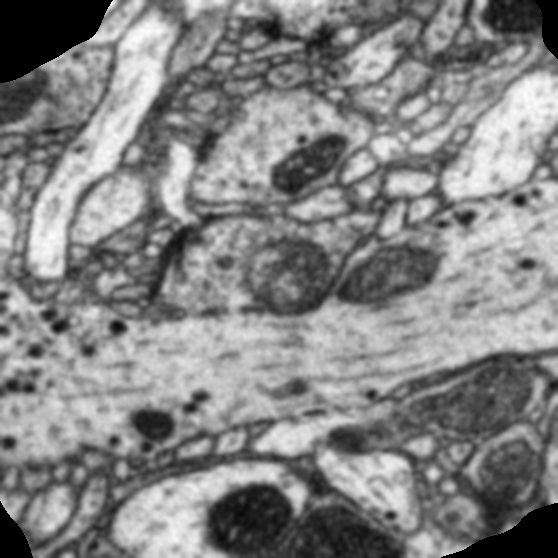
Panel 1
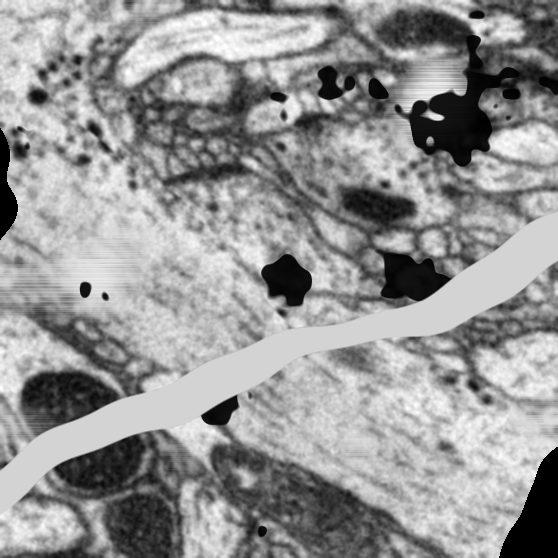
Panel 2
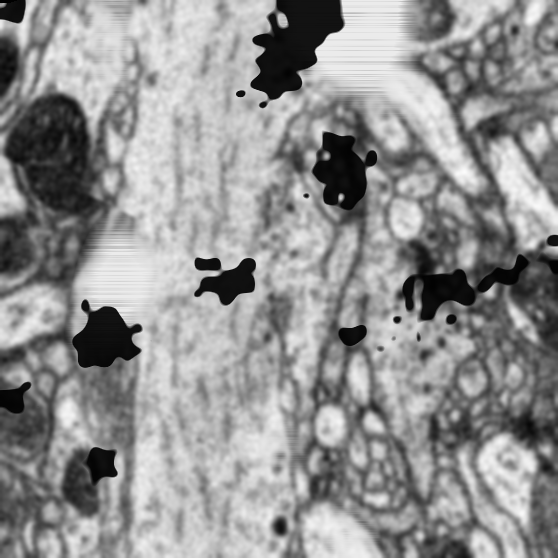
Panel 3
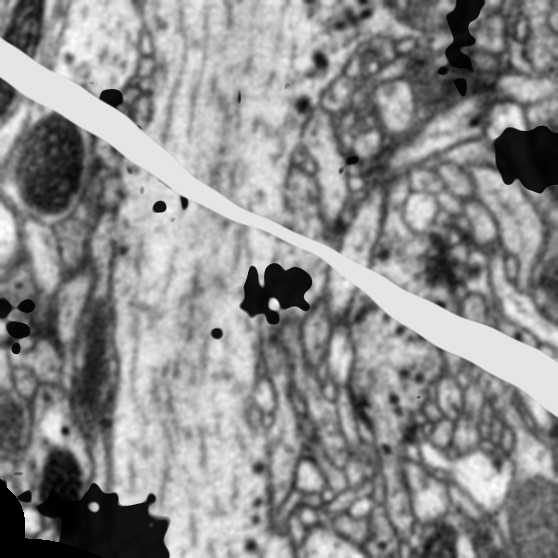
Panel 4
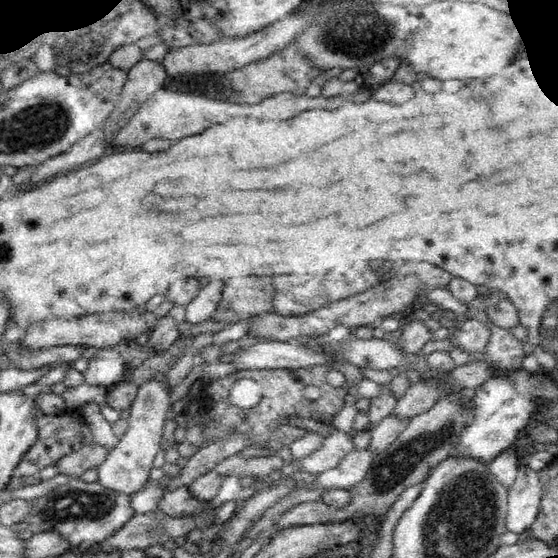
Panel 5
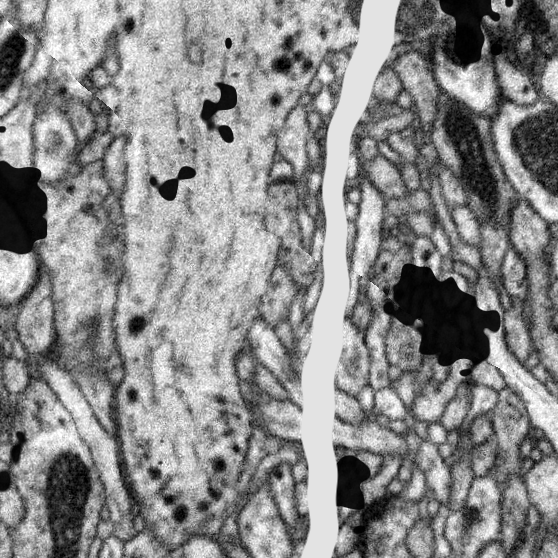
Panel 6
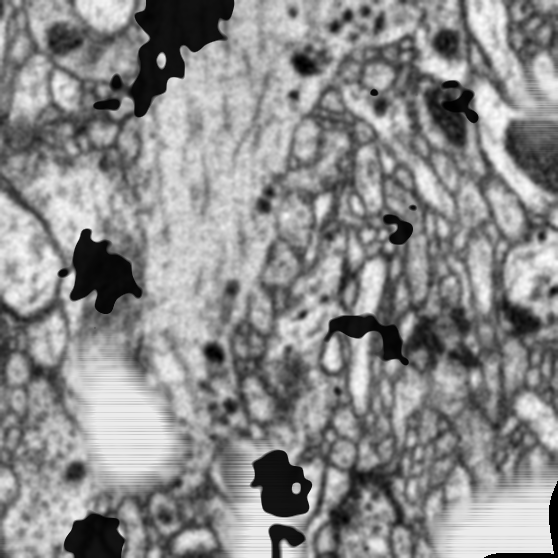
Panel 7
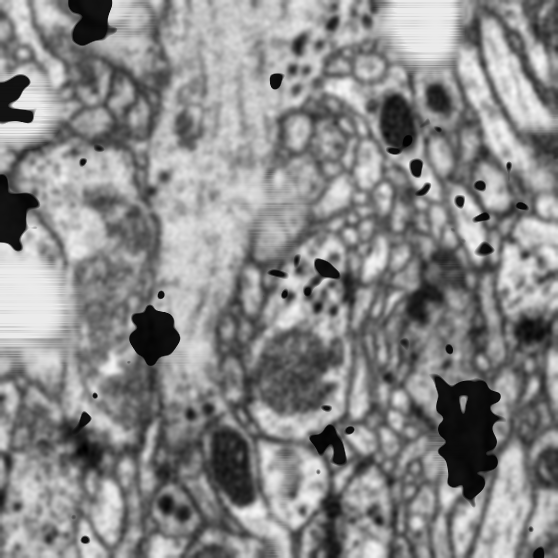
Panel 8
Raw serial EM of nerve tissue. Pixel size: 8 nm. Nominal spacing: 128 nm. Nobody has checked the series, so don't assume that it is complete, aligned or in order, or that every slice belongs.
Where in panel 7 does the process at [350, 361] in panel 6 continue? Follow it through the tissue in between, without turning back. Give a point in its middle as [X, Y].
[291, 367]

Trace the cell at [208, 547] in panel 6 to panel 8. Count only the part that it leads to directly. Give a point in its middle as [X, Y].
[158, 550]

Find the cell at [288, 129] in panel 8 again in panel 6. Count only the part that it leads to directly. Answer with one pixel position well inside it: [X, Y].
[293, 144]

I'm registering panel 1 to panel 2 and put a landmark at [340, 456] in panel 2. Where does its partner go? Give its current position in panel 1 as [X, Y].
[427, 352]

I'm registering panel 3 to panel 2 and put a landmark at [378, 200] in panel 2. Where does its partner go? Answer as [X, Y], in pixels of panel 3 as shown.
[393, 356]

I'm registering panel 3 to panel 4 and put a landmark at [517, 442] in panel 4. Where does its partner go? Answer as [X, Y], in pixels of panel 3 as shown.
[539, 429]

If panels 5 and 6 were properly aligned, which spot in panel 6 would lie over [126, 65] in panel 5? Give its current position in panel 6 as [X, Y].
[26, 378]

